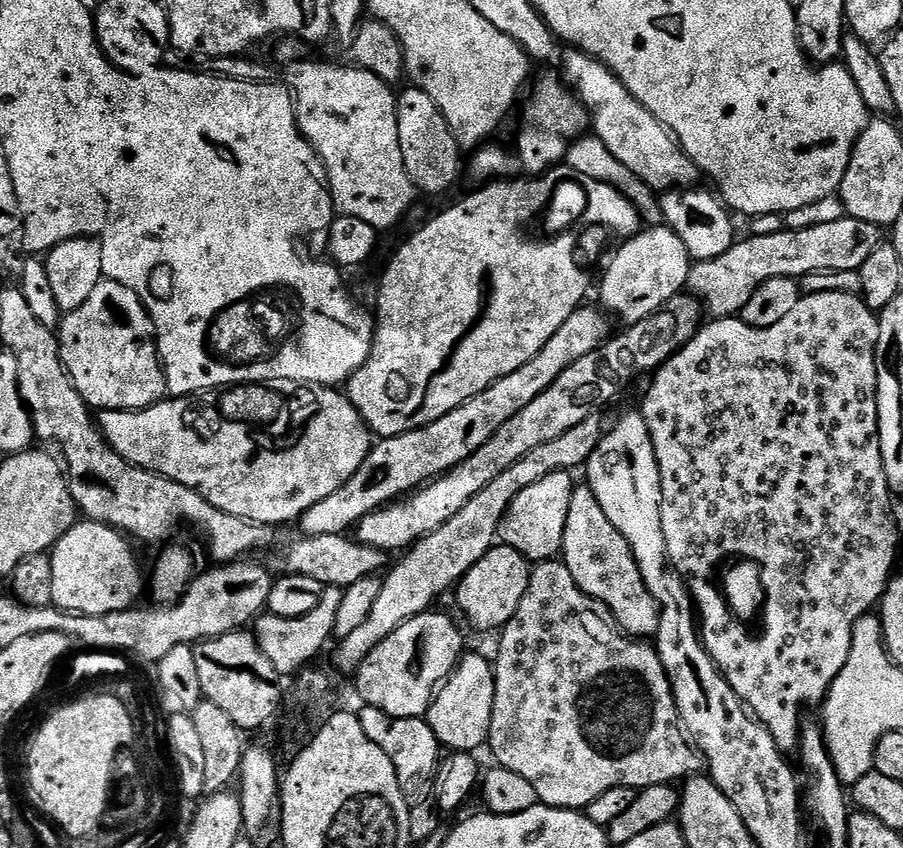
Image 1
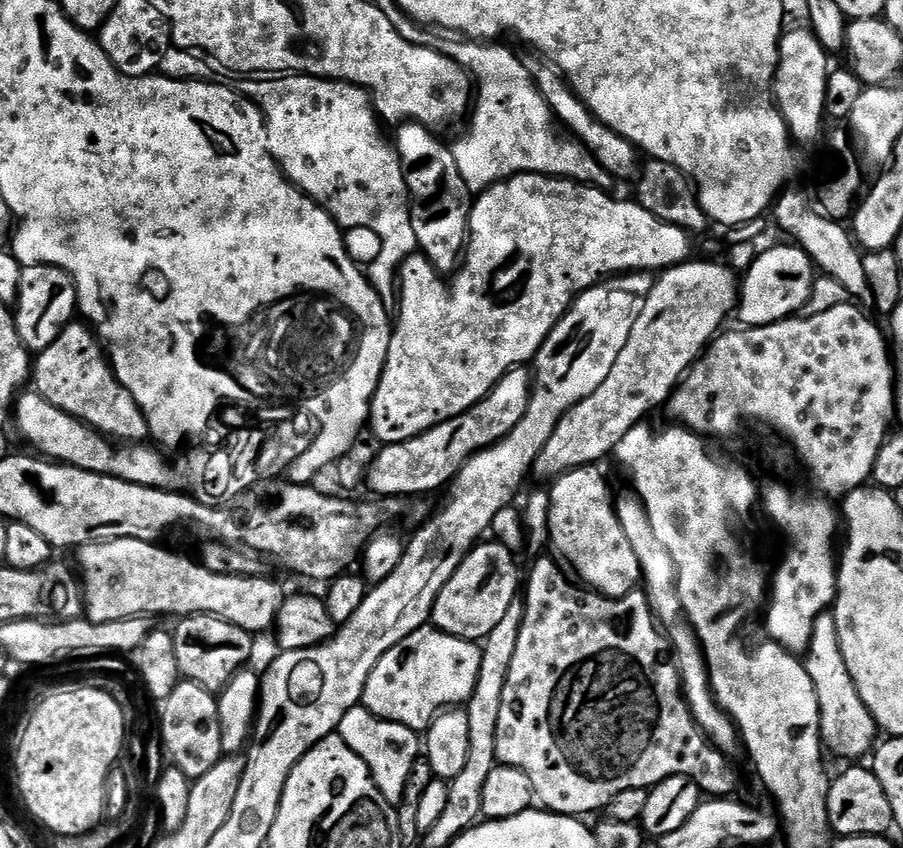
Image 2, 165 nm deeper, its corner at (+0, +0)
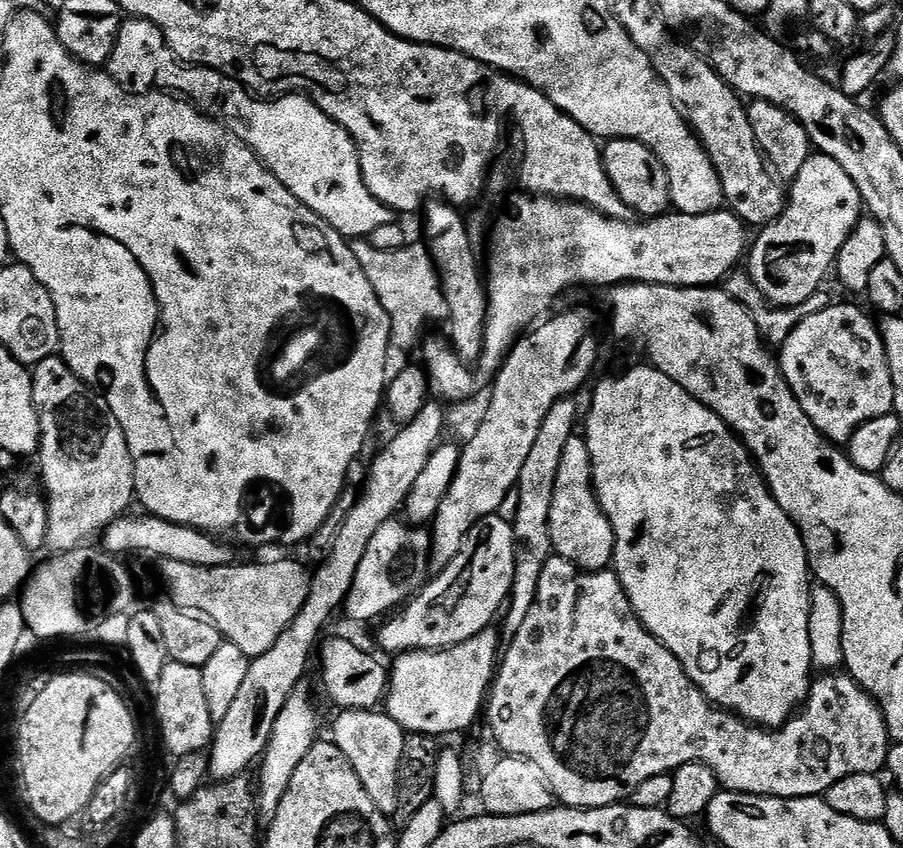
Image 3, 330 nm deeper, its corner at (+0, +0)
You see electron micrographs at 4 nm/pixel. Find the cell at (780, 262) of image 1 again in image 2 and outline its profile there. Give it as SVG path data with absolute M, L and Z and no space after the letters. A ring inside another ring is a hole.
M696 259L665 268L655 277L646 306L642 306L642 314L638 314L638 322L634 322L634 330L630 330L630 338L627 339L626 346L622 346L622 352L615 359L606 382L602 382L602 386L598 386L598 390L590 394L590 398L582 398L582 402L575 404L561 418L554 434L550 434L550 442L546 442L536 459L535 475L551 481L563 472L587 464L599 465L603 456L611 457L615 453L618 442L622 442L622 438L630 434L635 424L647 421L648 415L655 408L663 409L667 405L668 398L675 392L677 384L687 376L689 368L704 355L708 345L725 327L724 319L731 312L733 315L738 304L738 276L724 264Z

